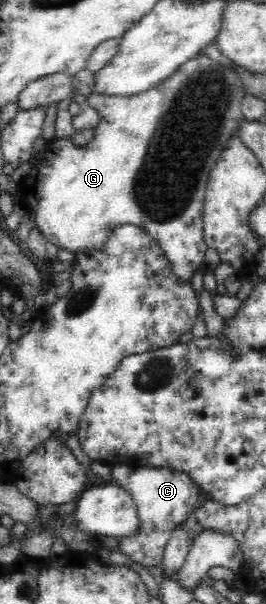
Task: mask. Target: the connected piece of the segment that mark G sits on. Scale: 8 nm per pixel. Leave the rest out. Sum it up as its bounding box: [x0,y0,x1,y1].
[16,52,245,282]

